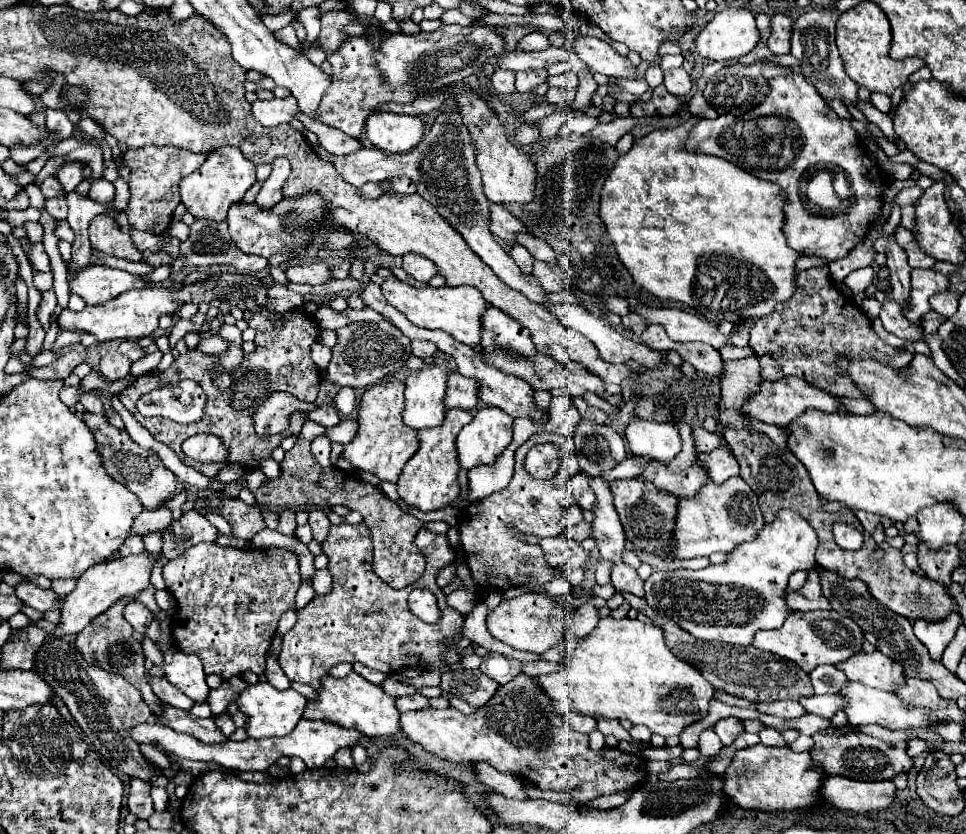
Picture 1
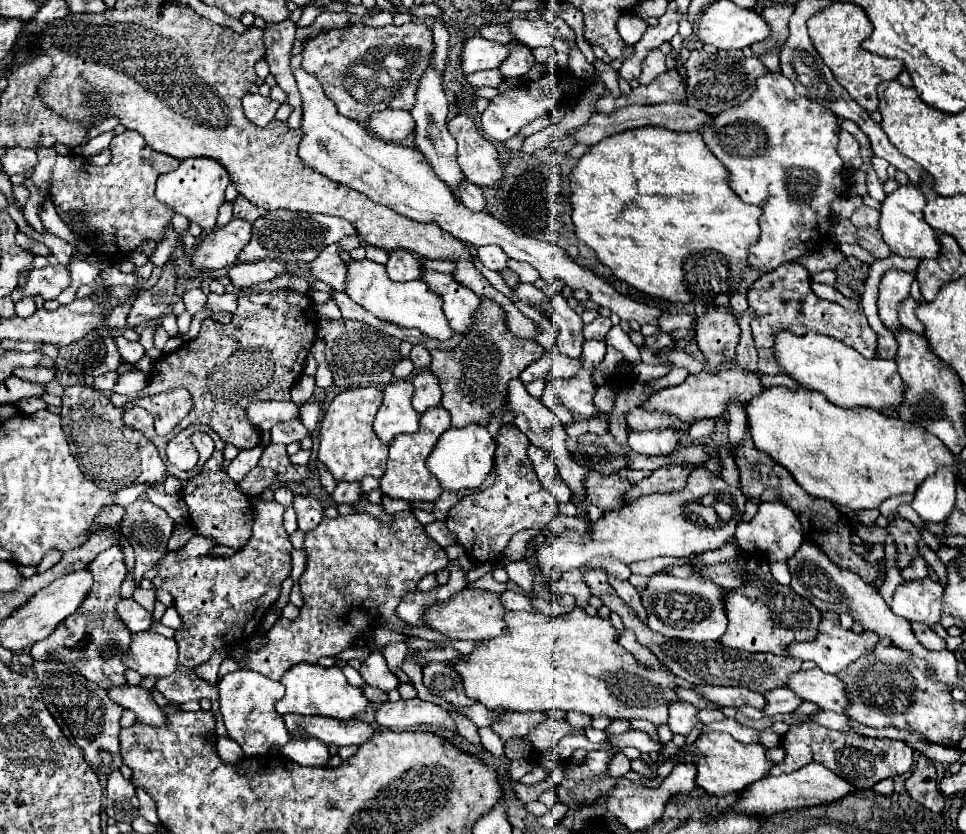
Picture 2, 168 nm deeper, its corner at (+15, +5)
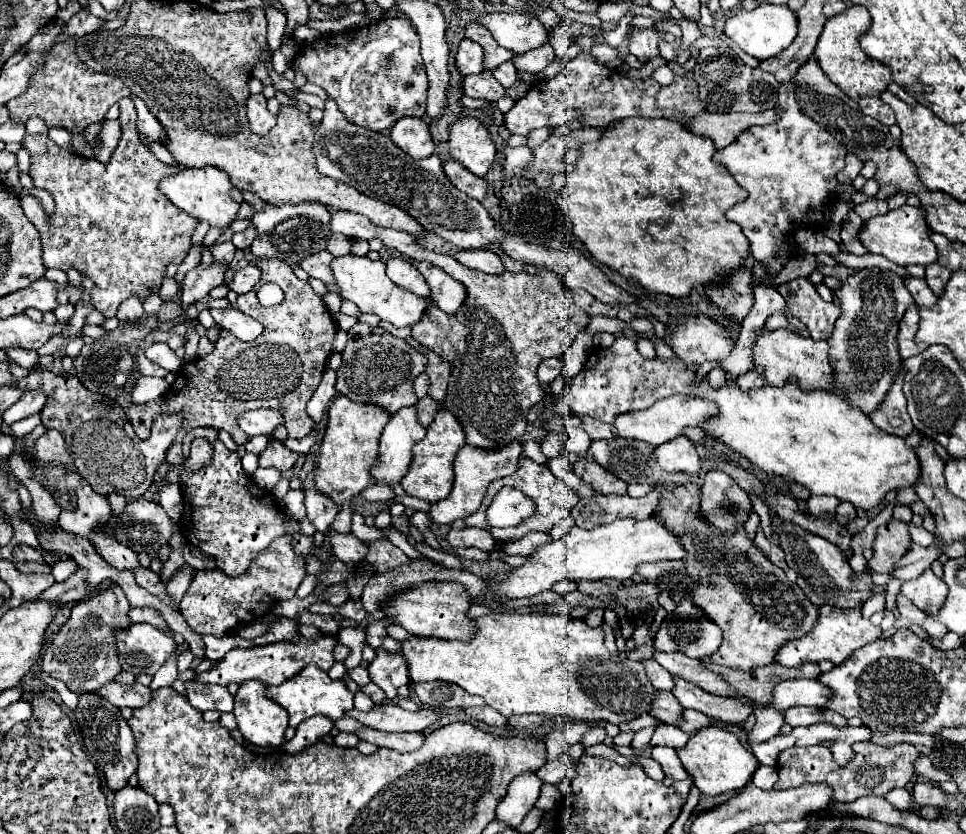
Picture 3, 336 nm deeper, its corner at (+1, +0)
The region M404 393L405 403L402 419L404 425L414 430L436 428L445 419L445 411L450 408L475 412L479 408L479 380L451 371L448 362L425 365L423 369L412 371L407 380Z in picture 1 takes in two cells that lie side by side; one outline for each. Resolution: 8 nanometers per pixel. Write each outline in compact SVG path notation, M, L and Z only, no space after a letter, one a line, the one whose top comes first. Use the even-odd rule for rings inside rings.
M448 362L425 365L405 380L404 425L414 430L436 428L445 419L444 396L452 373Z
M453 371L447 382L447 394L444 396L444 406L448 409L457 408L466 412L475 412L479 408L479 380L466 377Z

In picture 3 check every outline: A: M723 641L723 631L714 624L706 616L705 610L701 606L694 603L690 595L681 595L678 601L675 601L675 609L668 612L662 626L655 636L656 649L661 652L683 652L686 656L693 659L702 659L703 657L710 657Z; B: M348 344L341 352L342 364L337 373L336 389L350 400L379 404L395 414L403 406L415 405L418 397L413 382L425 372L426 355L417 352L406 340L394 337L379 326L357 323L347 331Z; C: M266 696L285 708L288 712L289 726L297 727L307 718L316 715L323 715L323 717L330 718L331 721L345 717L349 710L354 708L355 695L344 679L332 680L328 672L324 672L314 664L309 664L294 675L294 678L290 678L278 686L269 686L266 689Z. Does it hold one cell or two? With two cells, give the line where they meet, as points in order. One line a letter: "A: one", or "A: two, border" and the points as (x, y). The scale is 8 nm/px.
A: one
B: one
C: one

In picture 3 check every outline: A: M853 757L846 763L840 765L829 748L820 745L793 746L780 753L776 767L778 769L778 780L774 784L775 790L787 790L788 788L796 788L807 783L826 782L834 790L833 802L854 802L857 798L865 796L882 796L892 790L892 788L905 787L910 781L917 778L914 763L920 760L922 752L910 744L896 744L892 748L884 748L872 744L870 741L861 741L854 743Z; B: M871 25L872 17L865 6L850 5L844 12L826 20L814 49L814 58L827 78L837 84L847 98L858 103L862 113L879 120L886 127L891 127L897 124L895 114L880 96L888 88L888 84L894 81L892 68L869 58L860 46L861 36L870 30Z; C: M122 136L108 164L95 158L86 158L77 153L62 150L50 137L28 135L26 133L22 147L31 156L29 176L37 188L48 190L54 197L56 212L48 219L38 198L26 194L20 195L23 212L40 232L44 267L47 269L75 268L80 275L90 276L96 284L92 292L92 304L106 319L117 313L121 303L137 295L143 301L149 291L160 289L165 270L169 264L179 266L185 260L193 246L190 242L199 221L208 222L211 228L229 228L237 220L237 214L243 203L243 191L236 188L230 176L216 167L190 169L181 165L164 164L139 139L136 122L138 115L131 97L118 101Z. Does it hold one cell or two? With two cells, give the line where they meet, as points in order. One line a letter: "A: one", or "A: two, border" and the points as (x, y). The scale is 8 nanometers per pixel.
A: one
B: one
C: two, border (183, 168), (169, 176), (165, 176), (158, 183), (158, 188), (175, 205), (198, 221)

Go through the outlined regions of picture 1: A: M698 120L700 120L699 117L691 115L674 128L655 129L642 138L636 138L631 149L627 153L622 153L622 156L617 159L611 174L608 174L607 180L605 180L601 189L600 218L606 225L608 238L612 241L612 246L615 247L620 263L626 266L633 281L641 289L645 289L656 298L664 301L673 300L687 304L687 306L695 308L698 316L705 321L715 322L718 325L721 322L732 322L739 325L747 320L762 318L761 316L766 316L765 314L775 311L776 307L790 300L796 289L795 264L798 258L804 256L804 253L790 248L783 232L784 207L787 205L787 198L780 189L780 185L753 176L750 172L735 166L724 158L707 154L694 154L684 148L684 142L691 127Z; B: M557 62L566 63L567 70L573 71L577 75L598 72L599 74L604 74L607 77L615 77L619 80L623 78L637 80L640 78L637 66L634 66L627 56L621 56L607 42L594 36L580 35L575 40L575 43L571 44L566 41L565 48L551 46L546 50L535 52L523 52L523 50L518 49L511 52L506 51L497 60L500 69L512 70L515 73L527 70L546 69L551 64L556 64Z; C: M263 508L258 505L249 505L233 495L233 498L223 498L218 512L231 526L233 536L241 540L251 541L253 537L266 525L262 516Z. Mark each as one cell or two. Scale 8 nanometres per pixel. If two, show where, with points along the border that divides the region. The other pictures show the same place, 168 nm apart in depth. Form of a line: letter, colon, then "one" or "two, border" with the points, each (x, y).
A: one
B: two, border (565, 48), (570, 49), (591, 72)
C: one

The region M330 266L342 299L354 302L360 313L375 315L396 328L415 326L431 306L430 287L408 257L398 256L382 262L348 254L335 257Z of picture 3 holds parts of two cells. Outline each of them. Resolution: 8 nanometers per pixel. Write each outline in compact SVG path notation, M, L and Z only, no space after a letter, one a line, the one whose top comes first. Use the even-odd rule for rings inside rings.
M348 254L335 257L330 266L341 290L342 299L354 302L360 313L375 315L396 328L415 326L431 306L429 297L418 296L392 282L386 273L385 262L371 260L368 256Z
M408 257L390 258L385 265L386 273L392 282L418 296L430 296L430 287L427 286L426 279Z

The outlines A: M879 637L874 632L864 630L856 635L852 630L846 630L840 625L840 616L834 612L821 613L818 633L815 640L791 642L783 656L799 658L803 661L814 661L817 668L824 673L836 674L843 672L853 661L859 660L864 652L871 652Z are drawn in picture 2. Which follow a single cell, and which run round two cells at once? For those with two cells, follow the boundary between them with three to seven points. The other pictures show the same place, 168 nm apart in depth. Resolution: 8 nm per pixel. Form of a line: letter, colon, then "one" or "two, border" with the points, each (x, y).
A: one

